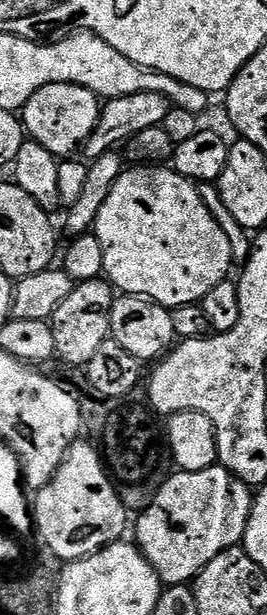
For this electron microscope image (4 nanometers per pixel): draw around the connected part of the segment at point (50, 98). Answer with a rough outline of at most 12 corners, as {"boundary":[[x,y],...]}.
{"boundary":[[40,86],[20,110],[27,137],[73,157],[96,130],[95,92]]}

